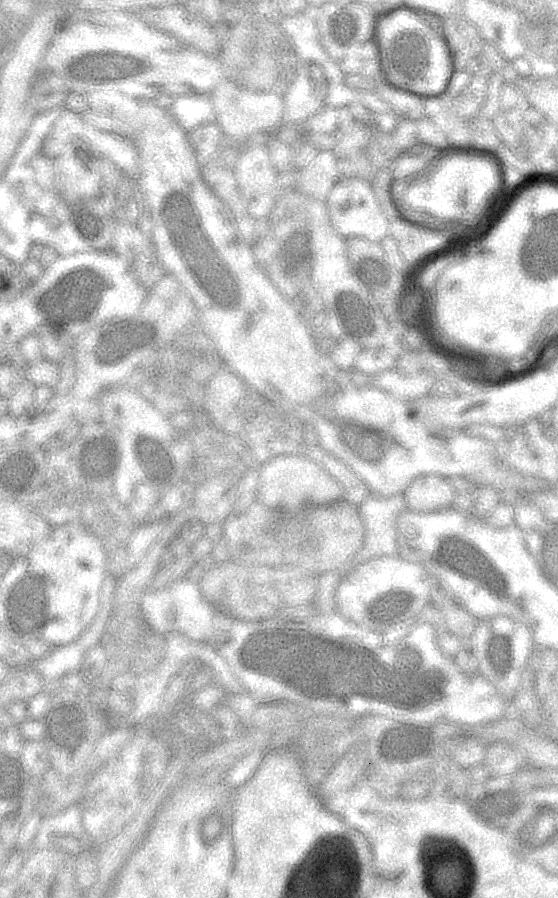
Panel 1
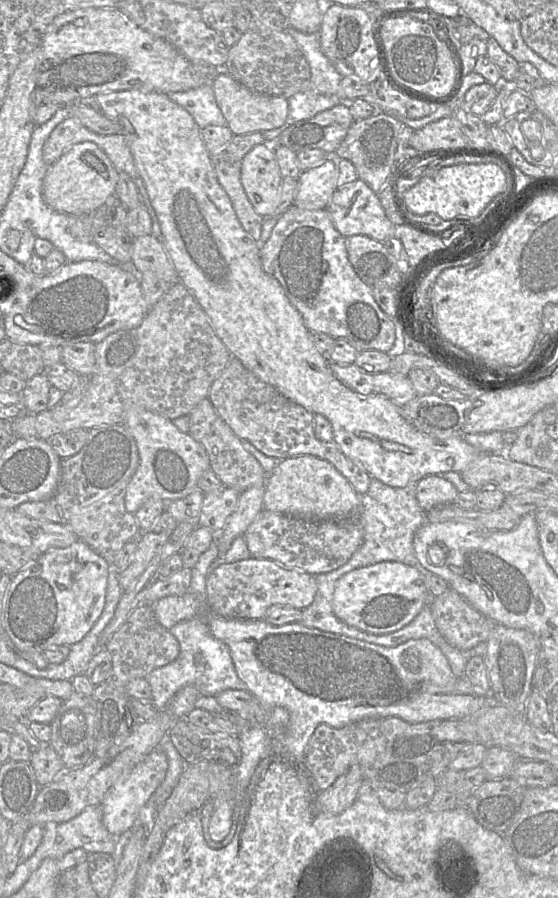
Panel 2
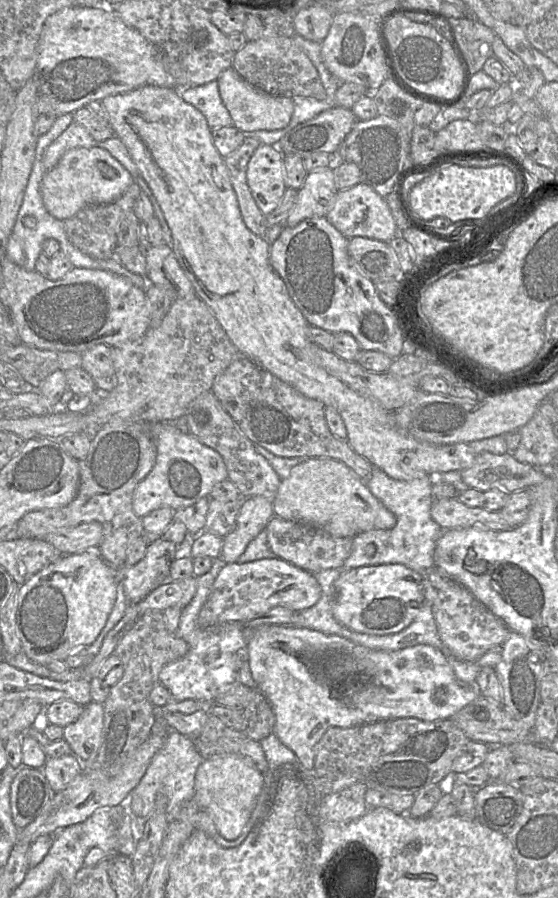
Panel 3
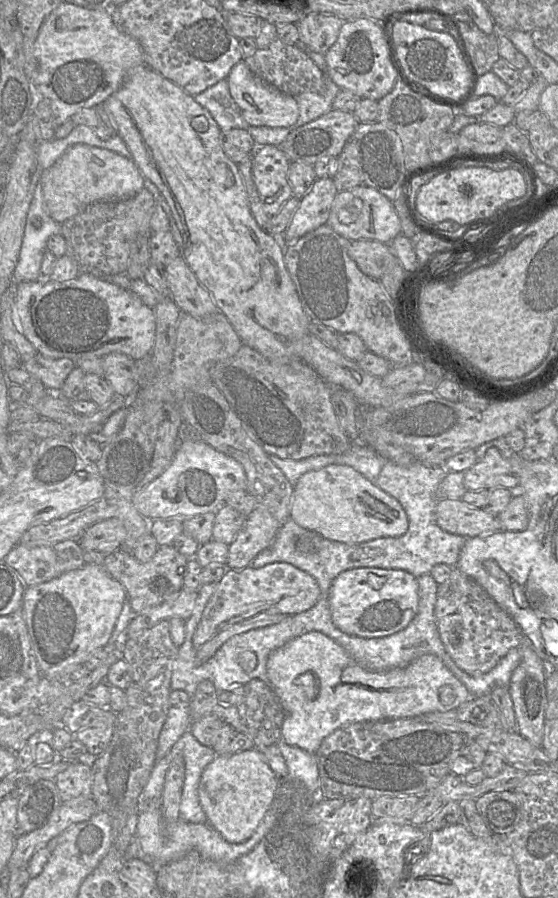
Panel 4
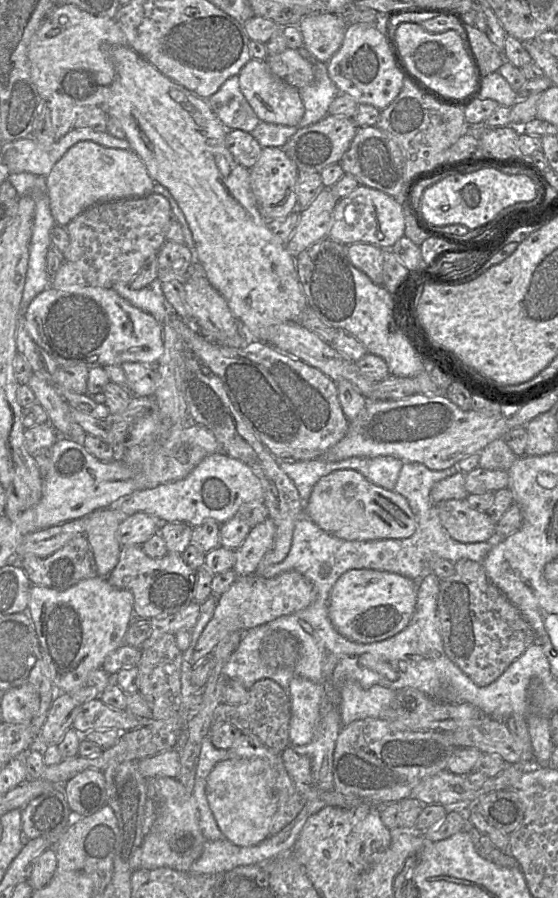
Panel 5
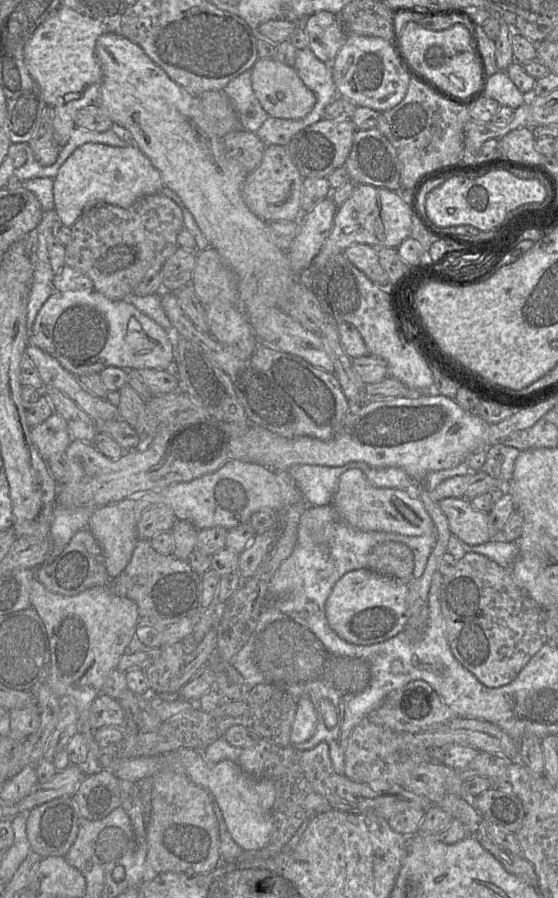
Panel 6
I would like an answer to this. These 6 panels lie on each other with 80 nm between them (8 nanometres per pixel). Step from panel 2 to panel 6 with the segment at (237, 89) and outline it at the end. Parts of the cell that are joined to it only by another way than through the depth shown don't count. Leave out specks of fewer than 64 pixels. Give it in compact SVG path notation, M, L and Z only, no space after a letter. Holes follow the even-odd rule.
M259 58L250 72L254 94L269 117L296 120L305 117L313 109L316 96L307 88L294 67L274 59Z

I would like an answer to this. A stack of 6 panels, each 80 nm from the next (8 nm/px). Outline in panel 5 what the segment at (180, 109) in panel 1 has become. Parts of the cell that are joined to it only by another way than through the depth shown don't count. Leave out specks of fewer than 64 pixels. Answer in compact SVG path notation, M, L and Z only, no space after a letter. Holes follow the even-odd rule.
M238 75L228 78L207 102L228 130L250 133L260 123L240 90Z

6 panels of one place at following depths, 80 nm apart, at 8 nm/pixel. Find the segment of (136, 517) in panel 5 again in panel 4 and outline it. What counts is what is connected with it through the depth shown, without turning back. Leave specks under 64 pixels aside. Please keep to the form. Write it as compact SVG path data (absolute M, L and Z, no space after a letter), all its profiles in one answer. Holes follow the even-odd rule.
M111 518L87 528L78 538L78 542L85 552L95 550L106 555L118 550L125 537L126 529L123 522Z

